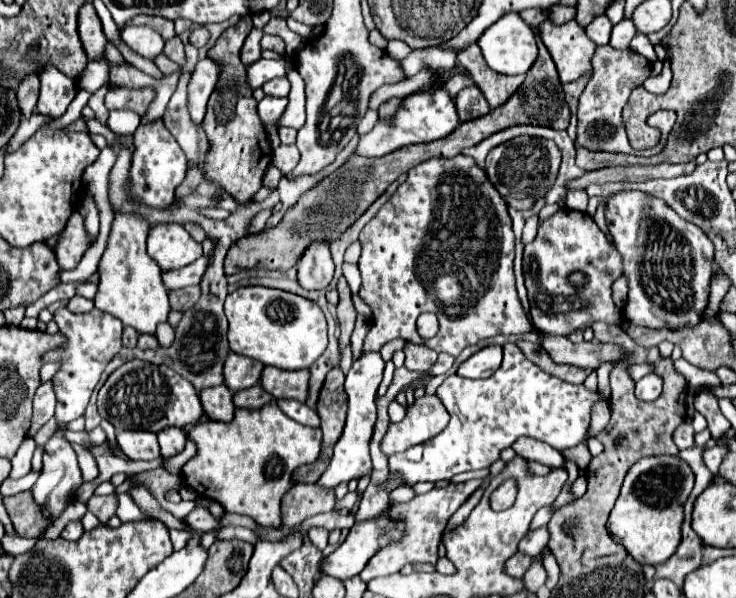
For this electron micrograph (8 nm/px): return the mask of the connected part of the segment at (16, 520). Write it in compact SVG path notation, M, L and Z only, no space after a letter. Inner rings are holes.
M20 492L16 495L4 497L3 504L8 510L8 516L22 538L38 538L38 534L50 524L42 518L40 508L36 508L30 492Z

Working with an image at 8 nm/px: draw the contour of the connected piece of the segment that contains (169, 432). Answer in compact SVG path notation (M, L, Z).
M164 428L162 432L158 432L158 442L160 442L160 454L164 458L176 456L184 450L184 442L186 442L186 434L182 428Z

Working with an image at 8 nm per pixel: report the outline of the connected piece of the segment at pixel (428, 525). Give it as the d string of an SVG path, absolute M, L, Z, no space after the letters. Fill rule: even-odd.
M470 482L466 484L448 484L444 488L432 488L426 494L414 496L410 502L404 504L396 504L388 510L388 520L394 524L402 524L404 526L404 536L384 548L380 548L380 552L376 552L372 556L372 560L368 560L368 564L364 566L364 570L360 572L362 580L372 580L376 576L388 576L394 572L400 572L404 564L414 564L414 562L430 562L436 564L438 560L438 544L442 538L442 532L448 526L448 520L452 518L452 514L470 498Z

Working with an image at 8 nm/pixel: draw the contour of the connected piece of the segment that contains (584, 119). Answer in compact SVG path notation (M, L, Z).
M606 44L606 46L596 48L592 56L592 70L594 74L580 96L576 146L584 146L590 150L606 150L606 152L626 152L626 154L636 154L636 156L652 156L660 152L668 132L672 130L676 122L676 114L672 110L660 110L648 118L648 126L658 128L662 134L660 144L650 150L634 150L628 142L628 136L622 124L622 108L626 106L630 92L650 76L650 62L632 50L616 50L610 44Z

